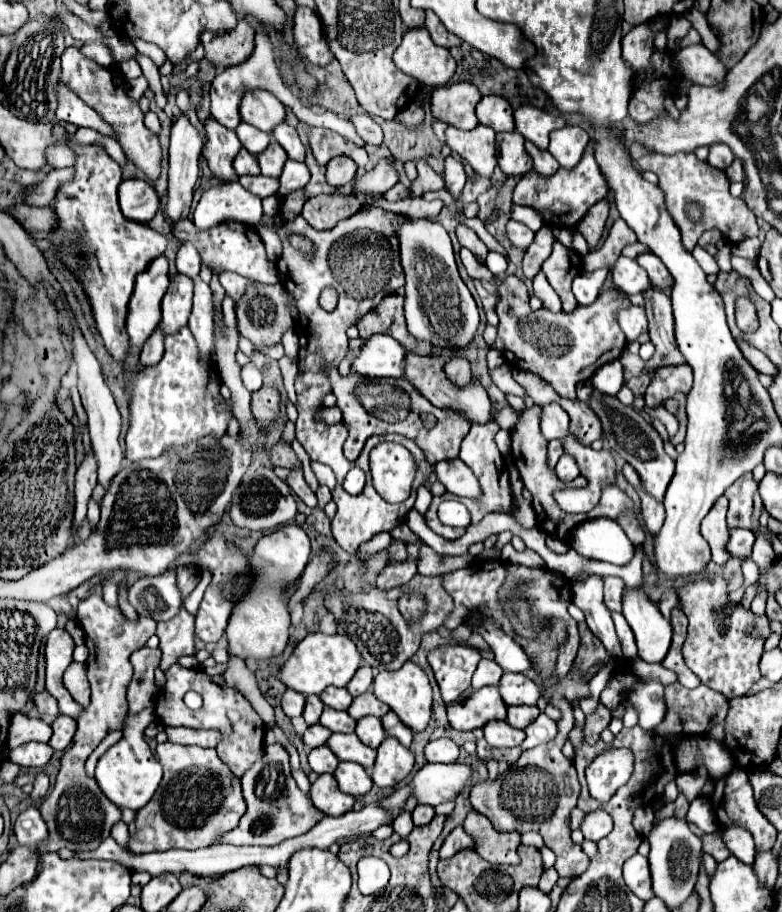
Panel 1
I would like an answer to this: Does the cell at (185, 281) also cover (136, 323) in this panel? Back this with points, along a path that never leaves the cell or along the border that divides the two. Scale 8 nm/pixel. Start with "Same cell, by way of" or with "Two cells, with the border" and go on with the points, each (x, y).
Two cells, with the border (159, 326), (162, 318), (161, 302), (163, 296), (166, 294), (171, 279)

